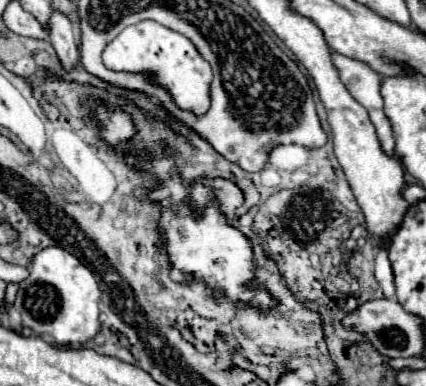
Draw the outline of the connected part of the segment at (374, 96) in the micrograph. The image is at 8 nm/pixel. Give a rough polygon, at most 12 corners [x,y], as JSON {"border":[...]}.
{"border":[[331,52],[349,94],[367,108],[383,150],[395,138],[383,114],[379,74],[365,62]]}

